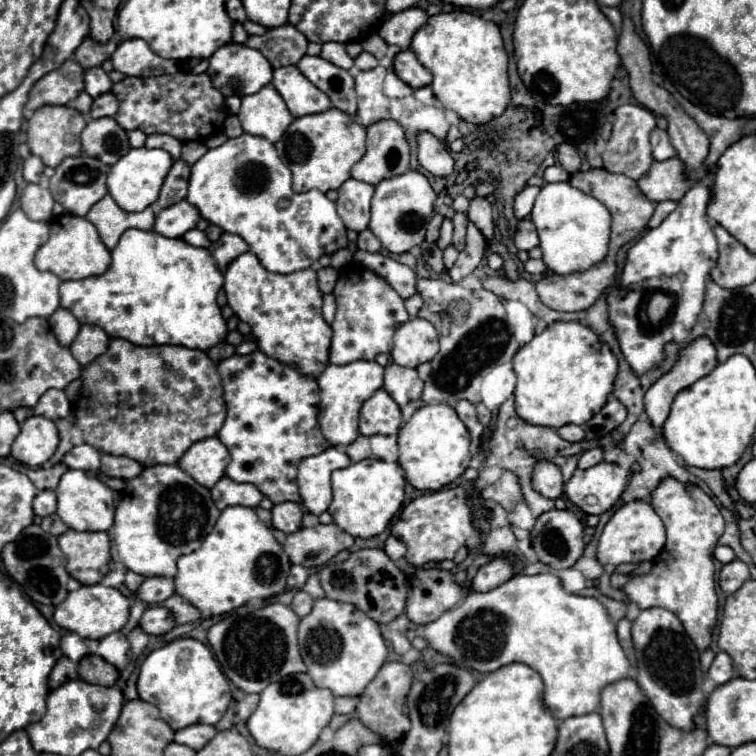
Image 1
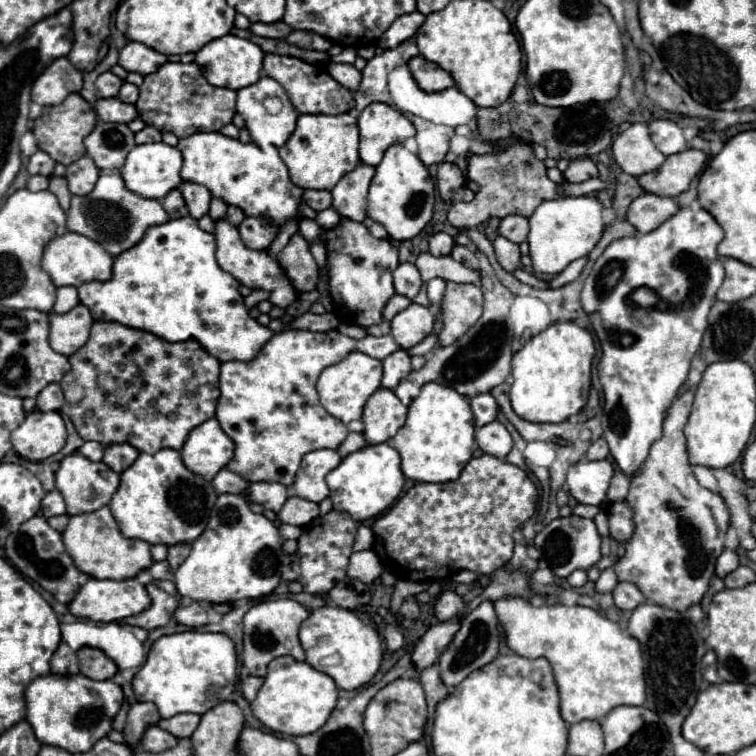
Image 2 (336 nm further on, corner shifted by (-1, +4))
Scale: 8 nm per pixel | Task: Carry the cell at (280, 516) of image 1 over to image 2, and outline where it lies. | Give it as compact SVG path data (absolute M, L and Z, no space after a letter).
M293 496L293 498L287 498L285 506L281 508L281 512L277 516L285 524L305 526L319 516L319 504L309 502L305 498L299 498L299 496Z

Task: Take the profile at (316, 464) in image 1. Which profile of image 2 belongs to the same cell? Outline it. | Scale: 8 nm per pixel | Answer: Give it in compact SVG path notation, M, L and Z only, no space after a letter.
M313 450L303 456L301 468L295 474L293 488L299 498L321 502L329 496L329 488L325 482L325 476L337 468L341 462L339 454L335 450Z

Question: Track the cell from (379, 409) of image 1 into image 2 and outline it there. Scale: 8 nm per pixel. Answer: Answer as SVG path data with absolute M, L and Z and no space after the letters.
M379 388L363 408L363 424L365 424L365 440L367 444L387 442L397 434L397 430L405 424L407 406L387 388Z

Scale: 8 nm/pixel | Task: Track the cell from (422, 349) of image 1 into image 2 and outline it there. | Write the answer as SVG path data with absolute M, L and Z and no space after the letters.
M411 302L391 320L391 336L401 348L407 350L433 332L433 322L435 318L429 308Z

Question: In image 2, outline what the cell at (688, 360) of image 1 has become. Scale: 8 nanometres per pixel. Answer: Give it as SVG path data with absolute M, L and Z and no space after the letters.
M693 390L683 392L673 402L663 422L663 436L651 446L651 452L643 462L643 468L631 478L625 502L633 510L635 530L625 544L625 554L617 558L617 562L613 564L617 578L637 584L647 602L657 602L659 606L669 606L669 610L677 612L685 612L689 606L701 602L703 594L709 588L709 580L715 574L715 562L723 552L723 540L729 528L729 508L725 500L719 494L703 488L695 480L691 464L687 460L683 426L689 418L691 404L693 404Z

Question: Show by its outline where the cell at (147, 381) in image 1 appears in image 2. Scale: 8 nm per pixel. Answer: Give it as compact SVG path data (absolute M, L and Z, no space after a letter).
M97 320L91 326L91 336L85 346L69 356L69 364L71 370L59 382L65 394L61 412L69 416L83 440L97 440L103 446L127 442L147 454L161 448L181 450L187 434L215 416L219 398L219 360L203 350L195 340L167 342L145 330Z

